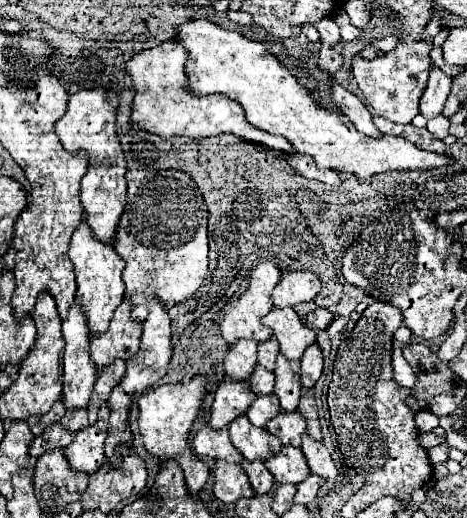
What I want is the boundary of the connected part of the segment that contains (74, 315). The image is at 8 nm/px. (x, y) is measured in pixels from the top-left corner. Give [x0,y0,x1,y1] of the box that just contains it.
[62,302,96,408]

